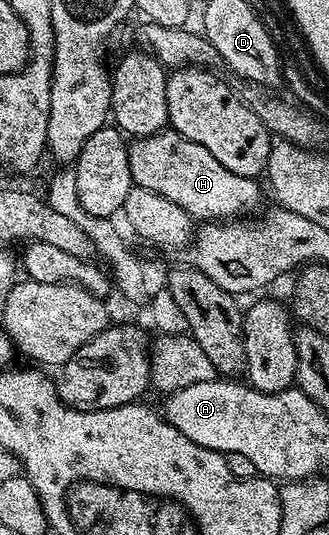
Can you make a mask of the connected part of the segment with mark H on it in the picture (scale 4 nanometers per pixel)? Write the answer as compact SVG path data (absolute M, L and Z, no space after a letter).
M161 131L149 137L135 138L128 146L128 158L133 185L154 191L170 199L170 203L178 203L178 207L197 222L240 219L261 208L261 182L257 178L226 171L226 167L222 167L222 163L218 163L202 143L194 143L181 133Z

